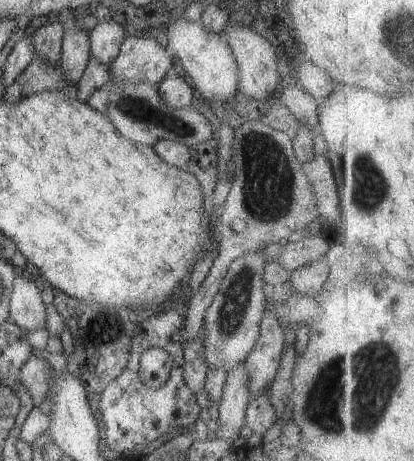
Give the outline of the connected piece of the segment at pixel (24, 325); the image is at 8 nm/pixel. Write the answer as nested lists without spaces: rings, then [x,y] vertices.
[[[19,267],[18,270],[12,280],[12,293],[8,304],[9,320],[25,332],[41,329],[46,324],[46,305],[41,301],[41,291],[35,287],[32,279],[26,278],[20,272]]]

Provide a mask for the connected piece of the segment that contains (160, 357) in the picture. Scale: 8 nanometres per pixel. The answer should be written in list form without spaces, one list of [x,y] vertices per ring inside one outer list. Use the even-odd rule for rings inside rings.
[[[151,347],[140,354],[137,375],[146,387],[156,389],[167,382],[173,365],[172,356],[164,348]]]

